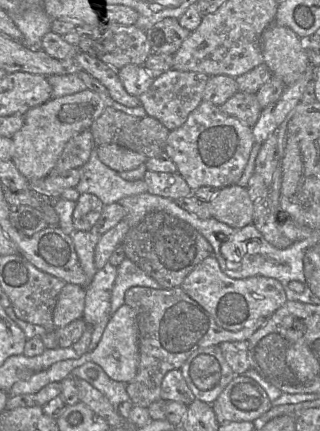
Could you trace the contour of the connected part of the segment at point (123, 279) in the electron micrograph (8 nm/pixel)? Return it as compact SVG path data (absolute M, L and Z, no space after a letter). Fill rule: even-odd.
M125 257L117 267L117 276L111 292L111 315L125 303L126 291L134 286L161 288L153 278Z

